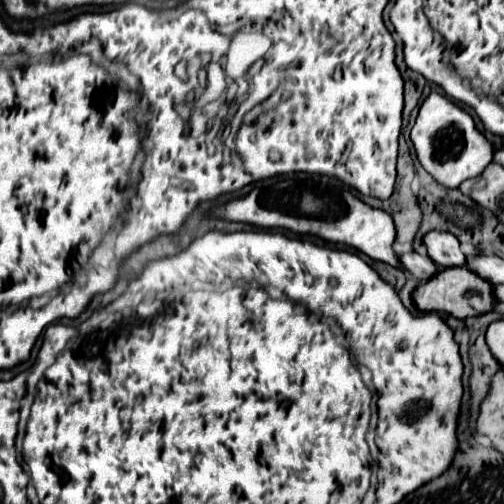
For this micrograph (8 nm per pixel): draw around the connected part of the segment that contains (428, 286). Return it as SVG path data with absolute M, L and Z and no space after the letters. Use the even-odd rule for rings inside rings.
M444 268L442 272L434 274L428 282L416 286L412 294L412 302L420 312L446 312L454 318L470 318L484 314L492 308L494 304L494 294L492 294L492 284L484 282L480 276L472 274L468 268Z

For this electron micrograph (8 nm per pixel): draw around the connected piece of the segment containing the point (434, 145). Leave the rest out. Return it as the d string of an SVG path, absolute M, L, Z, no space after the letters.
M430 92L422 102L410 138L424 170L448 188L458 188L460 182L482 174L494 154L492 144L478 132L472 116L438 92Z

